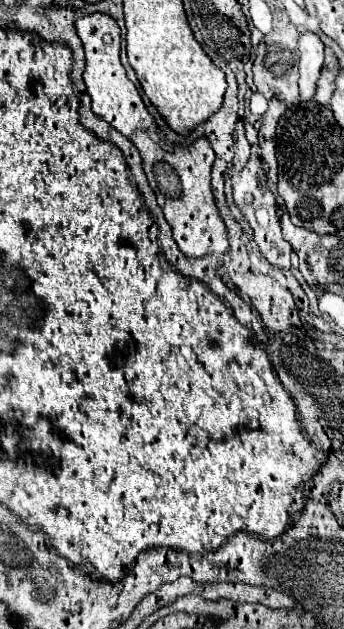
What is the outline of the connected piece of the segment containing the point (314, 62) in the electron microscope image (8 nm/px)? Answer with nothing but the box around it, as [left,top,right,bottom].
[298,31,324,101]

